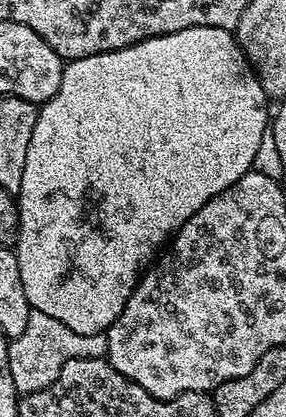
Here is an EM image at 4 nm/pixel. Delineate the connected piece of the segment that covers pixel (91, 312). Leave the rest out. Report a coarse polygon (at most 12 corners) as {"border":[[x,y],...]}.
{"border":[[184,28],[67,61],[16,196],[30,309],[109,330],[251,173],[266,93]]}

